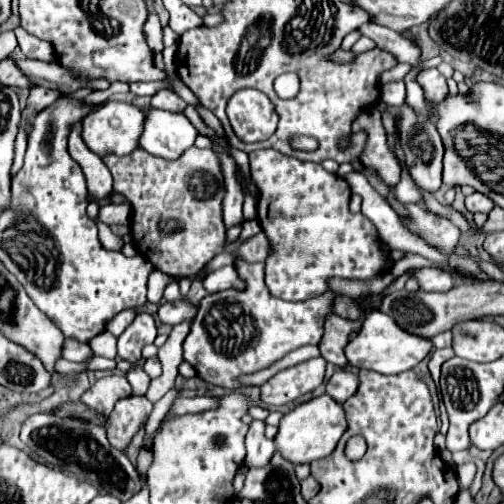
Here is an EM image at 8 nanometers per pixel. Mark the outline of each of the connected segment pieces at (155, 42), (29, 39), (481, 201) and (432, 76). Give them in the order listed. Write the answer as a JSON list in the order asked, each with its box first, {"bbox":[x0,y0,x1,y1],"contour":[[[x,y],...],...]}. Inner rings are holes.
[{"bbox":[143,13,163,51],"contour":[[[151,13],[145,21],[145,27],[143,27],[143,35],[151,47],[151,51],[163,51],[163,27],[159,23],[159,17],[155,13]]]},{"bbox":[15,27,55,63],"contour":[[[21,27],[15,29],[15,35],[17,35],[19,47],[21,47],[21,51],[25,53],[25,57],[39,59],[39,61],[47,61],[47,63],[53,61],[55,51],[53,51],[53,47],[51,47],[47,41],[29,35],[29,33],[27,33],[25,29],[21,29]]]},{"bbox":[465,193,493,213],"contour":[[[473,193],[473,195],[465,197],[465,207],[467,207],[467,211],[471,211],[471,213],[489,213],[489,211],[493,209],[493,203],[491,203],[491,199],[487,199],[485,195]]]},{"bbox":[415,69,449,101],"contour":[[[423,69],[423,71],[419,71],[415,81],[423,87],[423,91],[425,91],[425,95],[429,99],[439,101],[439,99],[443,99],[443,95],[449,93],[445,77],[437,69]]]}]

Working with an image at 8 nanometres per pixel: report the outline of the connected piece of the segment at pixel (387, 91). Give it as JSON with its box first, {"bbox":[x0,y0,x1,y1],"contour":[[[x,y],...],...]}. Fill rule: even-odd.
{"bbox":[381,81,405,107],"contour":[[[395,81],[395,83],[381,85],[381,99],[389,107],[401,107],[405,103],[405,83],[403,81]]]}

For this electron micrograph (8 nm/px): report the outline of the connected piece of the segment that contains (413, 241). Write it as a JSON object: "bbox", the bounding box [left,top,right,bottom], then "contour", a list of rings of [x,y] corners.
{"bbox":[345,171,447,263],"contour":[[[351,171],[345,175],[345,181],[351,187],[351,193],[361,195],[363,203],[361,203],[361,213],[375,225],[379,239],[383,243],[387,243],[391,249],[397,251],[411,251],[411,253],[419,253],[427,259],[445,263],[447,257],[439,255],[435,249],[423,245],[421,239],[417,239],[415,235],[411,235],[411,231],[407,231],[401,223],[401,219],[397,217],[397,213],[391,209],[391,205],[369,185],[367,177],[359,171]]]}

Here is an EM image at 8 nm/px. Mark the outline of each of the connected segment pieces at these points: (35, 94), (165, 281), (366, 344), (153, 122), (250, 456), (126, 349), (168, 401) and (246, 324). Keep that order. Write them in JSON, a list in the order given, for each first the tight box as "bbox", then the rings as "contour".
[{"bbox":[21,87,59,125],"contour":[[[35,87],[35,89],[31,89],[29,101],[27,101],[29,105],[23,109],[21,125],[27,125],[27,121],[29,121],[37,111],[41,111],[45,105],[53,103],[57,97],[59,97],[57,91],[51,91],[51,89],[45,89],[45,87]]]},{"bbox":[147,269,175,304],"contour":[[[153,269],[148,278],[147,299],[149,302],[159,304],[163,298],[163,292],[166,286],[175,279],[165,275],[158,269]]]},{"bbox":[345,311,433,375],"contour":[[[371,311],[363,321],[357,337],[351,339],[349,345],[345,347],[345,355],[349,363],[357,369],[371,369],[383,375],[397,375],[413,369],[419,361],[423,361],[429,355],[431,347],[433,343],[429,339],[401,329],[389,315],[381,311]]]},{"bbox":[141,109,199,161],"contour":[[[151,109],[141,135],[141,149],[167,161],[179,159],[197,139],[199,131],[183,113]]]},{"bbox":[245,420,275,467],"contour":[[[254,420],[247,431],[247,457],[245,463],[249,467],[263,467],[271,455],[275,453],[275,443],[265,437],[265,423]]]},{"bbox":[117,311,157,363],"contour":[[[139,311],[133,319],[133,323],[125,329],[125,333],[118,338],[117,355],[123,360],[137,363],[142,358],[142,349],[145,345],[153,343],[157,335],[155,321],[149,313]]]},{"bbox":[144,387,179,440],"contour":[[[174,387],[168,391],[159,401],[154,403],[153,411],[149,416],[149,419],[145,425],[145,429],[155,429],[145,430],[144,440],[148,440],[148,438],[155,432],[157,427],[159,427],[161,420],[171,408],[178,394],[179,390]]]},{"bbox":[183,259,335,391],"contour":[[[243,259],[235,261],[235,269],[245,281],[245,289],[227,289],[199,301],[191,331],[183,343],[183,357],[205,383],[229,391],[241,391],[245,389],[245,385],[239,383],[241,375],[267,369],[289,351],[303,345],[317,345],[321,341],[323,325],[335,295],[327,291],[301,303],[281,301],[269,293],[263,267],[263,263],[247,263]]]}]

